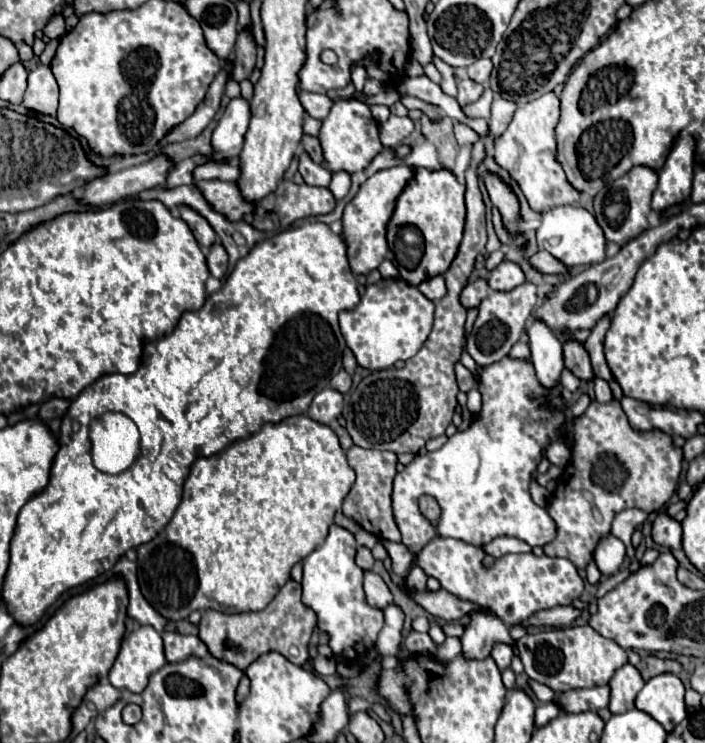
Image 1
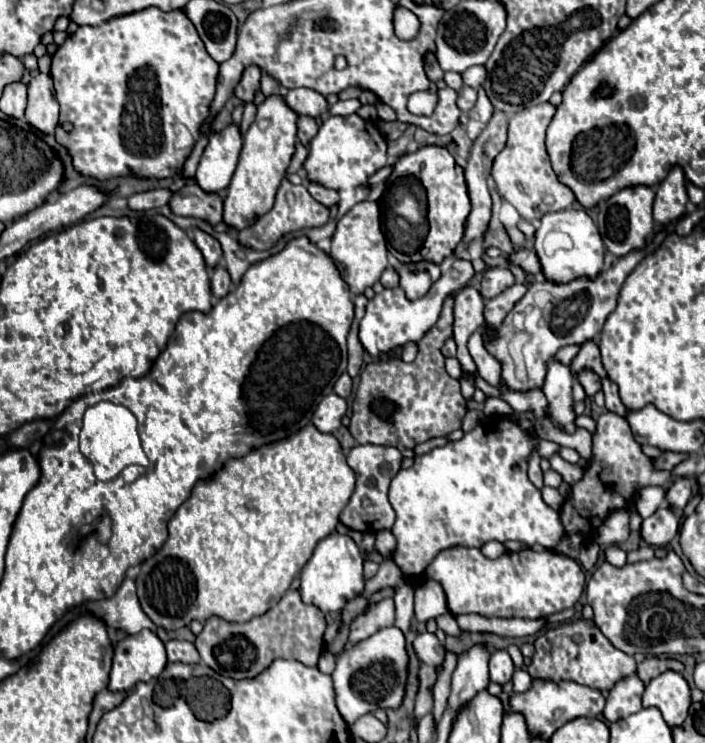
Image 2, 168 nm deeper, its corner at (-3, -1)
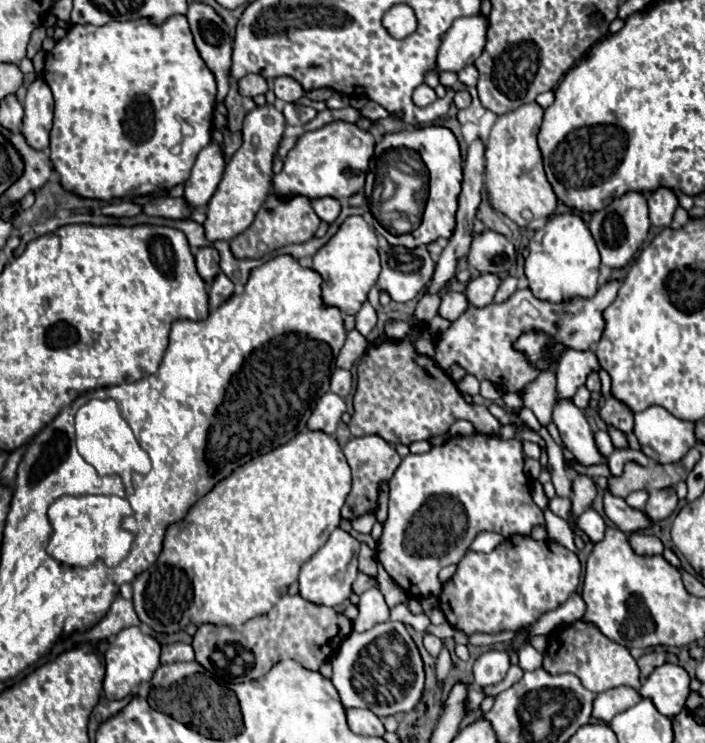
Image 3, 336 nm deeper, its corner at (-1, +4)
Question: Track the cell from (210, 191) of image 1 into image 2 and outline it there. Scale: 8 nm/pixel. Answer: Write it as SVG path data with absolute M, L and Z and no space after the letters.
M190 184L172 196L170 208L178 216L202 218L216 226L222 222L224 200L214 192L204 192L198 184Z

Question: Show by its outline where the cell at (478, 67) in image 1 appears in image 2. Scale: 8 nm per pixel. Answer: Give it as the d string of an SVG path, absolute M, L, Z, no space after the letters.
M470 66L468 70L462 72L462 78L464 78L464 84L478 90L486 80L486 68L484 66Z

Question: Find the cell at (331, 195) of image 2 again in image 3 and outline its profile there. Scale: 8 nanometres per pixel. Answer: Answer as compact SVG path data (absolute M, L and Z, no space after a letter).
M332 197L314 199L312 201L312 207L314 207L318 219L320 221L326 221L328 225L332 225L338 219L338 215L340 215L340 203L336 199L332 199Z

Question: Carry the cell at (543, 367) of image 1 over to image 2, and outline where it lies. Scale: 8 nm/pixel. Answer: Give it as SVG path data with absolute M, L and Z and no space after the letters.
M558 358L548 360L548 370L546 370L546 380L542 386L544 396L548 398L548 414L550 418L564 430L564 432L574 432L574 418L576 414L572 412L572 372L570 366L562 364Z

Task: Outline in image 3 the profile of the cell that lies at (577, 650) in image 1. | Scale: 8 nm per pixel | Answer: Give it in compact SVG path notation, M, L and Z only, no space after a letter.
M582 621L560 627L548 635L544 669L548 673L574 673L592 693L602 693L620 685L628 685L636 691L640 687L640 669L630 651L626 647L620 647L618 643L612 643L600 633L598 627Z

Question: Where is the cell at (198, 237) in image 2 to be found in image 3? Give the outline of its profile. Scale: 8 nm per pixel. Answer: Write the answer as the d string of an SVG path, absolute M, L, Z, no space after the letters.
M200 247L194 251L194 257L196 257L198 275L204 279L206 285L210 285L214 281L214 277L220 273L218 251L214 247Z

